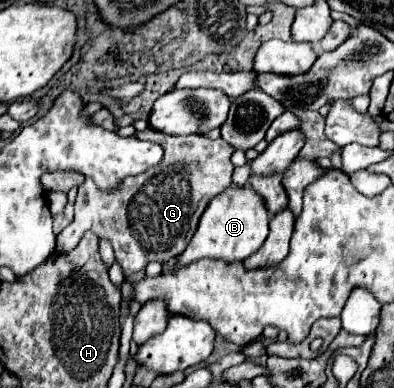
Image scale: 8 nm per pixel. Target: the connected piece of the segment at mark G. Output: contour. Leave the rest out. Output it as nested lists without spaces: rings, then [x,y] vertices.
[[[153,128],[135,132],[135,136],[159,142],[165,150],[163,164],[139,176],[129,176],[115,192],[99,192],[93,180],[85,180],[79,186],[75,200],[75,218],[56,238],[56,250],[69,254],[89,228],[99,238],[111,242],[115,260],[121,264],[125,276],[131,276],[149,264],[149,248],[167,248],[167,260],[179,256],[189,244],[203,210],[219,192],[231,186],[233,174],[233,164],[229,160],[233,152],[223,138],[163,136],[163,132],[155,132]]]

